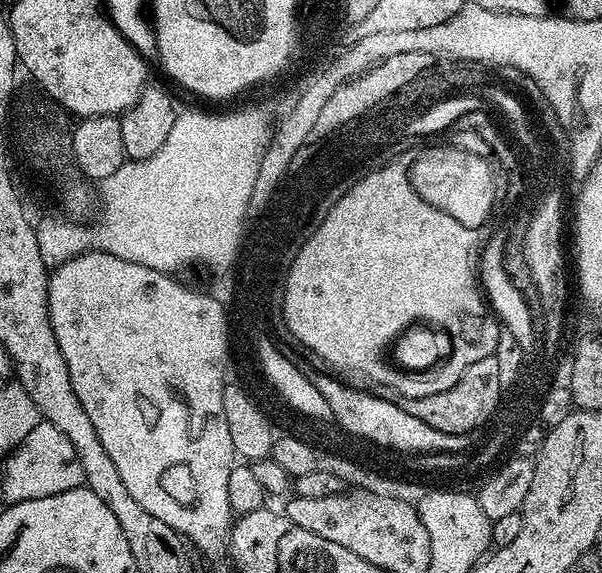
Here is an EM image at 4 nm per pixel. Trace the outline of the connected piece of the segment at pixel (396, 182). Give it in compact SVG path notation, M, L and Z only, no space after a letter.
M399 158L391 160L382 168L360 178L349 192L333 205L329 214L325 214L321 226L317 226L317 230L308 238L305 246L301 246L293 266L287 271L283 317L287 321L289 330L317 354L340 362L354 362L358 366L361 362L367 362L367 358L375 358L379 352L379 344L387 345L387 336L391 336L391 332L395 332L395 328L399 328L399 324L407 324L407 320L411 320L411 316L435 316L435 323L443 320L443 324L447 324L447 328L451 328L451 332L455 332L455 360L451 360L451 370L460 376L466 368L473 366L473 362L481 362L489 354L489 348L483 341L483 323L486 322L487 316L489 320L489 305L477 275L476 233L470 228L461 226L461 222L457 222L457 218L449 218L449 214L429 206L429 202L425 202L425 198L421 198L417 194L417 190L413 190L408 165L402 164L402 162L403 160Z

